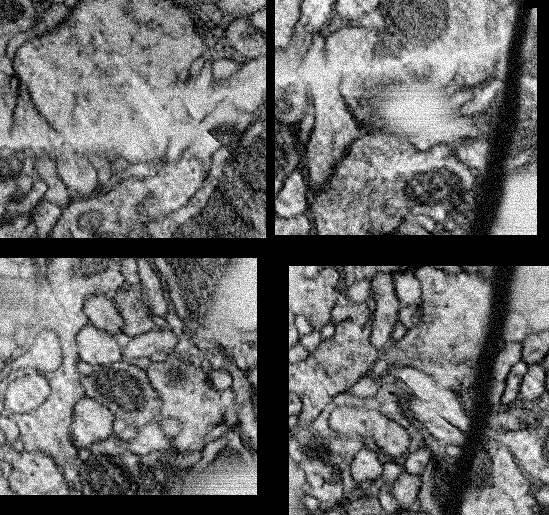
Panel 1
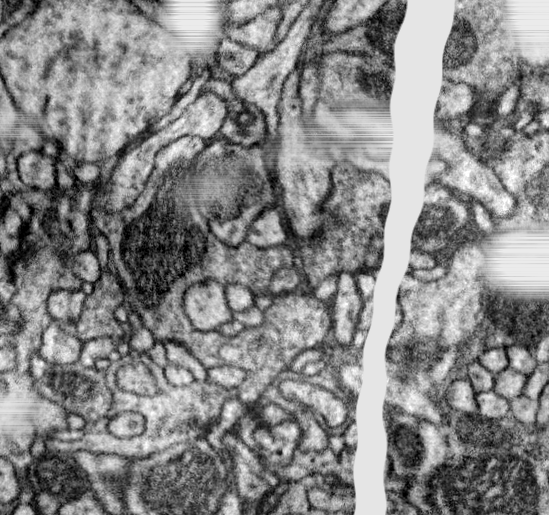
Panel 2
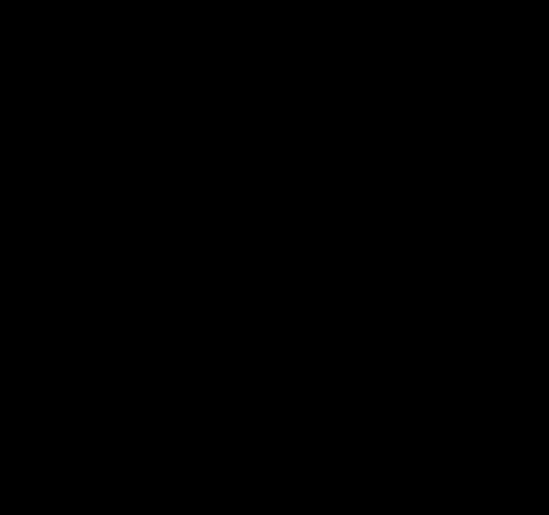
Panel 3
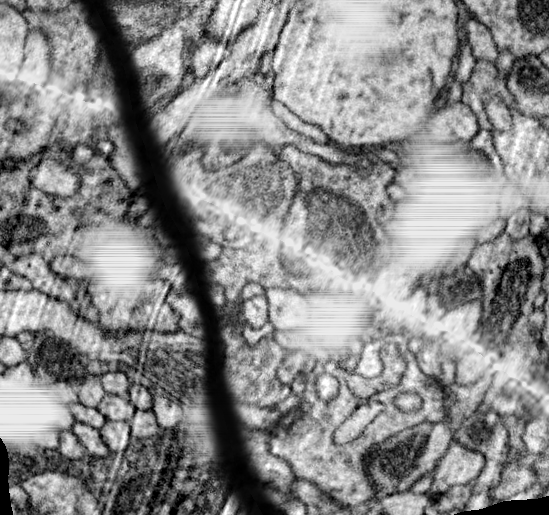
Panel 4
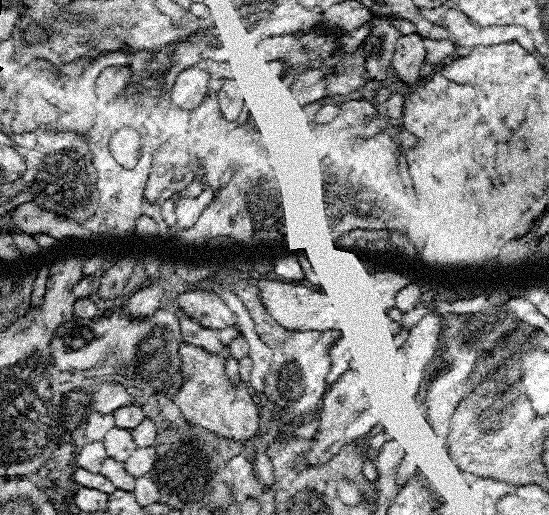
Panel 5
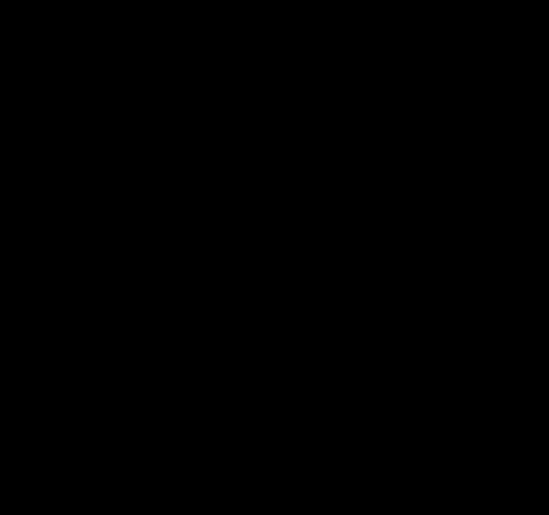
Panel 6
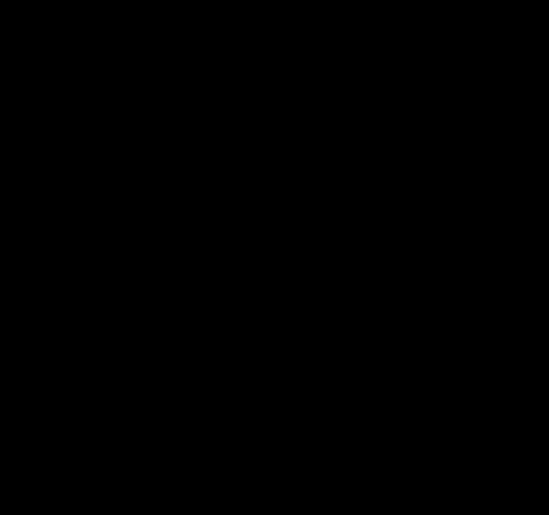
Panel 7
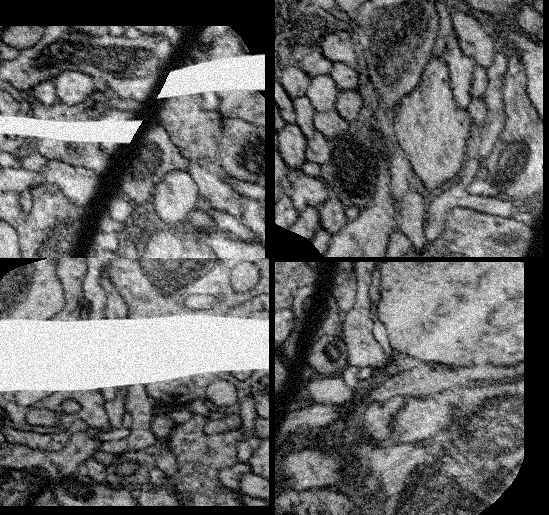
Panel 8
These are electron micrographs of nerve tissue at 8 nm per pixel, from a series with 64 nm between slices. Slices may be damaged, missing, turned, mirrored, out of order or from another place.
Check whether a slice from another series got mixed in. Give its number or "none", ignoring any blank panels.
none

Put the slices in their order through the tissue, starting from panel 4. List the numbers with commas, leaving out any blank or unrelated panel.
4, 8, 5, 2, 1

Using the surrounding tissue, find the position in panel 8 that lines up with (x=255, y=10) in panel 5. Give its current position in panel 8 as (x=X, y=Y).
(x=147, y=63)

